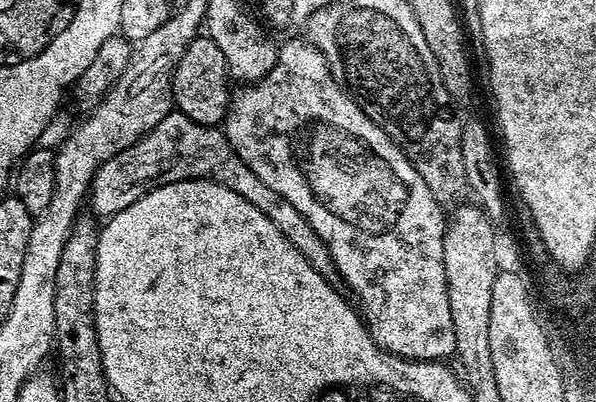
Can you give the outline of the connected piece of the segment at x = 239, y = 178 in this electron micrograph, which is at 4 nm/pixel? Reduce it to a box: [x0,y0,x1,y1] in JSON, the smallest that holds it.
[89,110,336,274]

